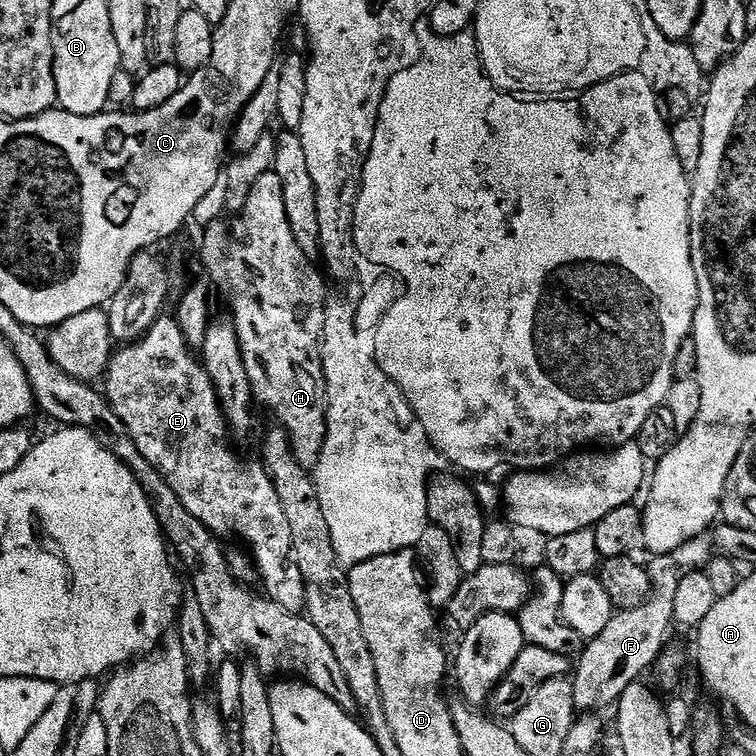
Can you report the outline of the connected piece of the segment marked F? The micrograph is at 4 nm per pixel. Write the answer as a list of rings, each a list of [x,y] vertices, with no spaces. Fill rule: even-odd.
[[[653,555],[651,559],[646,564],[652,583],[648,600],[642,602],[642,606],[634,606],[634,610],[617,611],[606,630],[585,643],[583,652],[575,661],[571,681],[574,702],[581,713],[600,710],[596,708],[604,708],[607,704],[615,705],[622,690],[637,683],[643,677],[640,675],[655,665],[660,653],[669,643],[668,631],[674,628],[674,594],[678,594],[682,567],[680,568],[675,555]]]

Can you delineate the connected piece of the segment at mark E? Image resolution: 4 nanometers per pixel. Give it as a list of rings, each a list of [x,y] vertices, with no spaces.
[[[162,314],[156,319],[154,326],[150,326],[150,330],[144,337],[113,351],[112,359],[108,361],[107,380],[106,395],[108,405],[114,410],[114,414],[118,414],[118,418],[122,418],[122,426],[126,426],[130,438],[134,438],[134,446],[138,446],[138,454],[142,454],[142,458],[146,458],[146,462],[150,462],[150,466],[154,466],[154,470],[158,470],[158,474],[162,474],[162,478],[166,478],[170,490],[174,490],[174,494],[178,494],[178,502],[182,502],[182,506],[186,506],[186,510],[190,510],[190,514],[194,514],[194,518],[198,518],[198,522],[202,522],[202,526],[209,528],[215,536],[221,538],[237,536],[238,539],[245,540],[248,543],[246,545],[247,551],[252,557],[253,564],[256,565],[259,583],[261,585],[264,583],[263,595],[267,599],[278,602],[278,606],[282,606],[282,610],[290,610],[297,614],[303,613],[306,609],[306,582],[302,582],[302,570],[298,570],[296,561],[292,558],[294,538],[290,534],[290,522],[286,518],[286,510],[282,510],[282,498],[278,498],[278,490],[274,486],[272,477],[268,475],[268,469],[264,467],[259,459],[252,460],[249,464],[239,464],[236,461],[236,456],[232,453],[234,440],[230,435],[227,418],[224,416],[223,406],[220,405],[214,382],[211,381],[210,374],[207,373],[198,359],[197,353],[188,347],[186,338],[180,329],[180,323],[176,321],[175,315]]]

